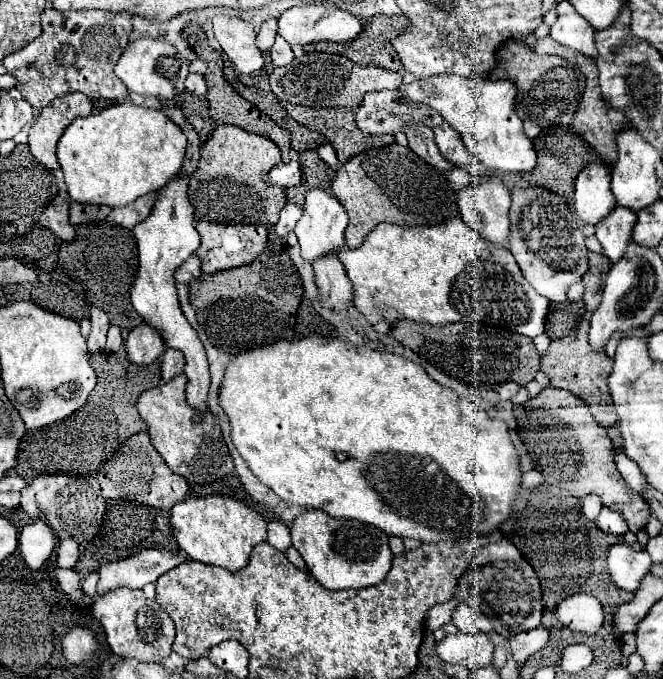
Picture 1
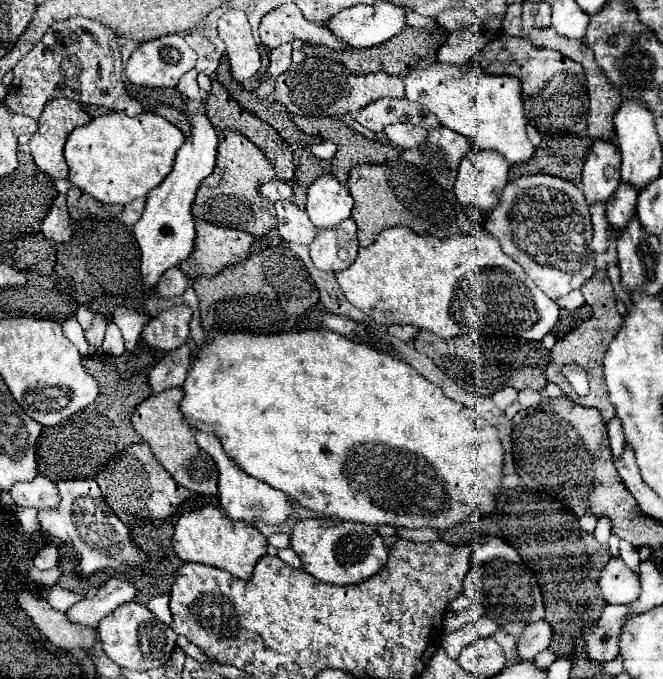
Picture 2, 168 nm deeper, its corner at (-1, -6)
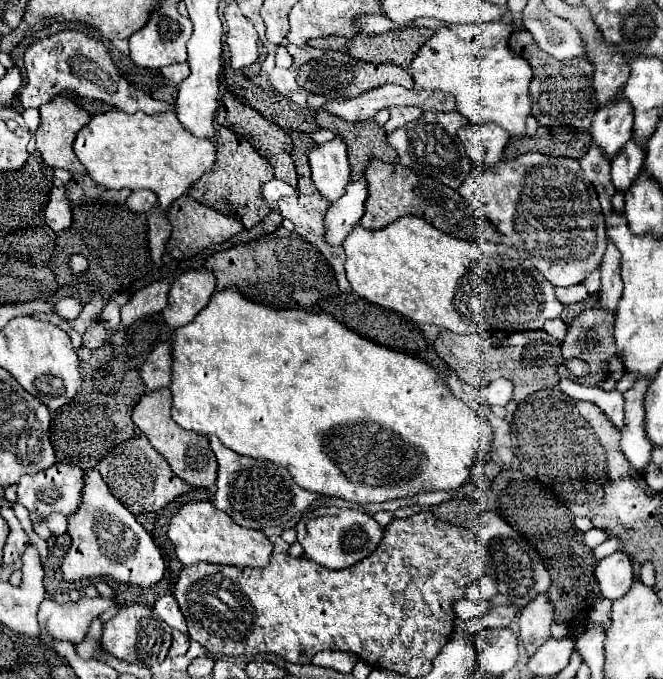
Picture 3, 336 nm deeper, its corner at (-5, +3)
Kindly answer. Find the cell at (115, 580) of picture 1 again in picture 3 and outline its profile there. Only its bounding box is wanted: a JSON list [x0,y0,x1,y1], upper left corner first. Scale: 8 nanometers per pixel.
[38,598,112,644]

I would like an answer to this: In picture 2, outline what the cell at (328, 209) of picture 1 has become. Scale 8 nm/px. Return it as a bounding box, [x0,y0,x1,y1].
[306,175,352,231]

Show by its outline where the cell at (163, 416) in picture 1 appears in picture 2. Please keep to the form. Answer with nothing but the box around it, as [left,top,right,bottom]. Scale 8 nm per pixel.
[132,387,218,495]

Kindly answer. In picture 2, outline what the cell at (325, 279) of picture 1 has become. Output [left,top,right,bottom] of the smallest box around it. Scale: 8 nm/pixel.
[310,219,358,273]

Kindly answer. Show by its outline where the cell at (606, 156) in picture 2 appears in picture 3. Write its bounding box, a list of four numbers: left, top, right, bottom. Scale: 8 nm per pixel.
[592,94,632,158]

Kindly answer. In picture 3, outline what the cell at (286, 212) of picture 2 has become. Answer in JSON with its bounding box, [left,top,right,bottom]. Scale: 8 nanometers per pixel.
[278,192,330,234]

